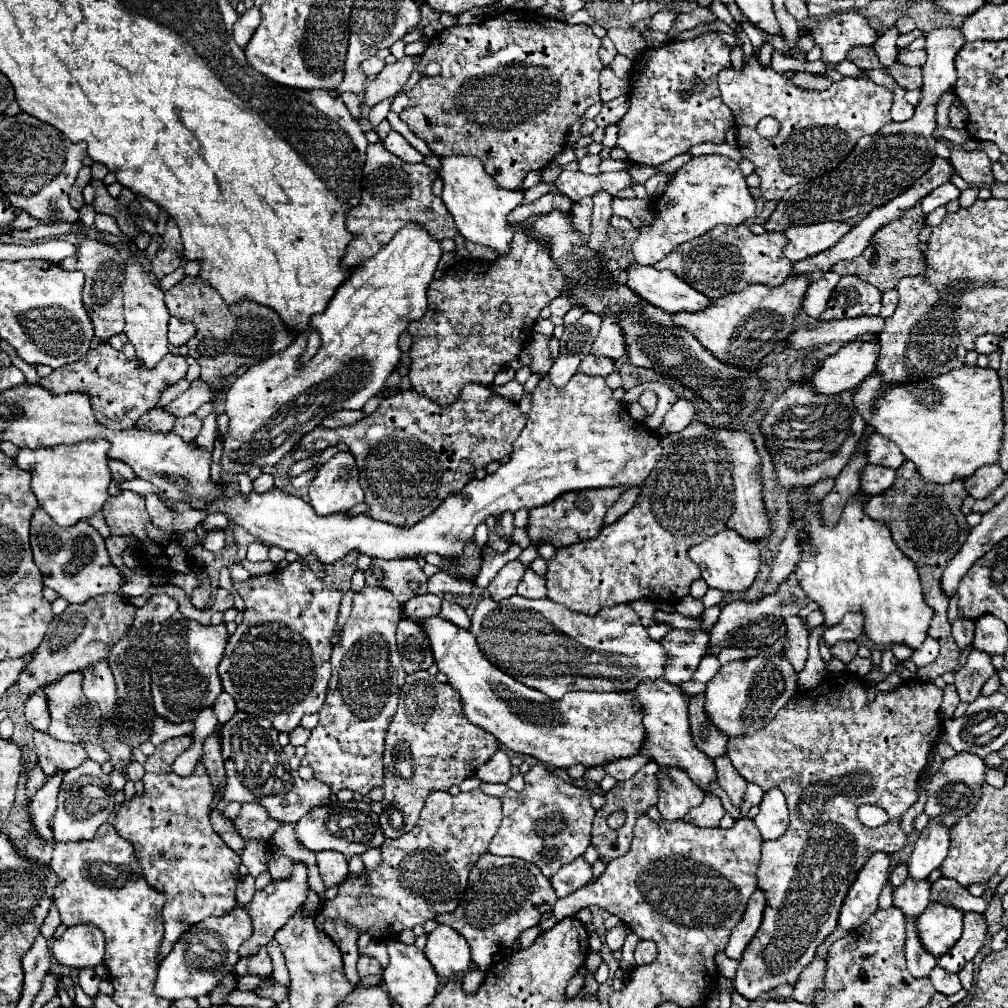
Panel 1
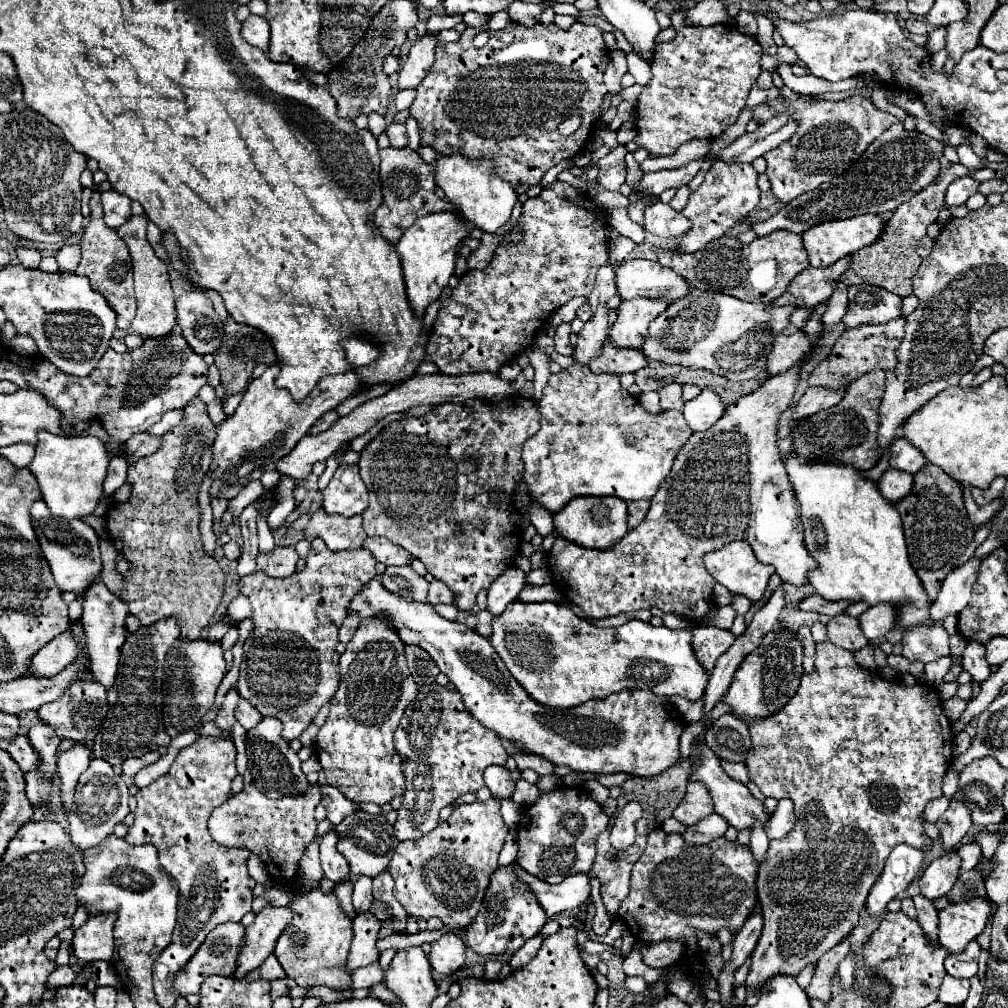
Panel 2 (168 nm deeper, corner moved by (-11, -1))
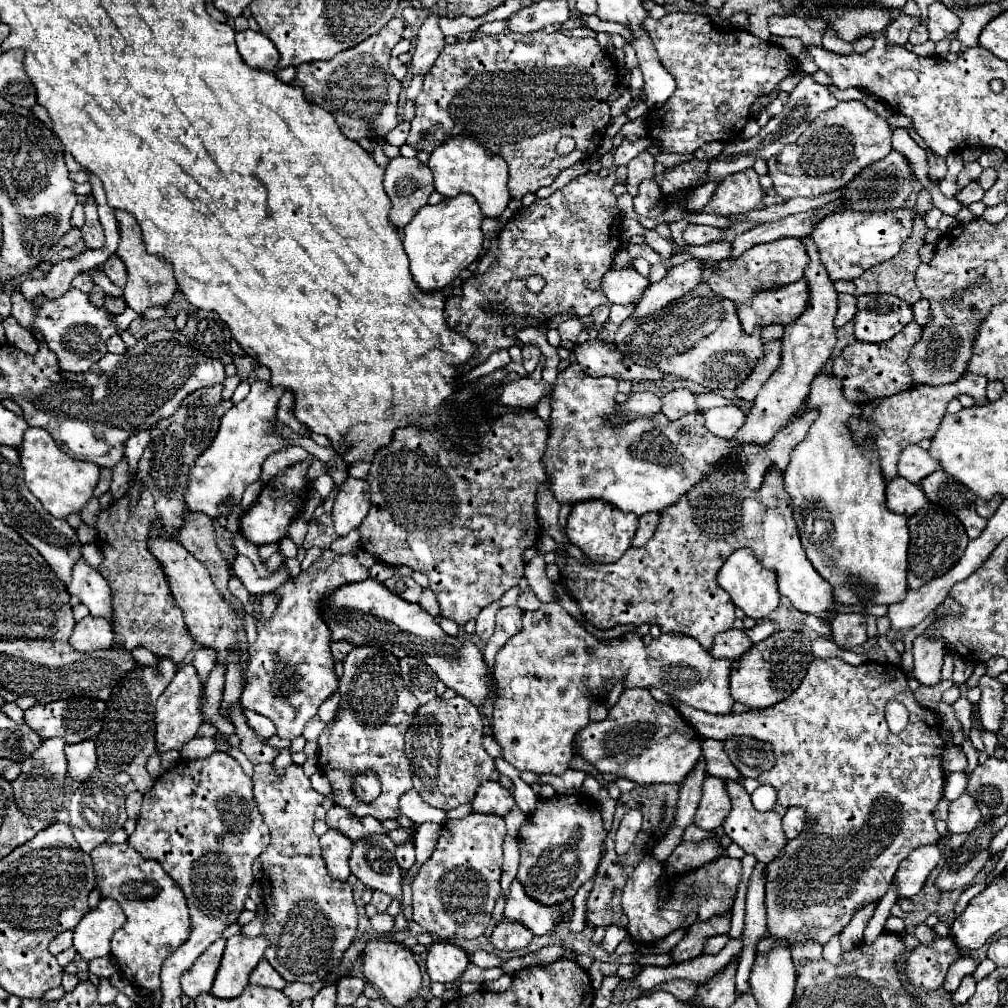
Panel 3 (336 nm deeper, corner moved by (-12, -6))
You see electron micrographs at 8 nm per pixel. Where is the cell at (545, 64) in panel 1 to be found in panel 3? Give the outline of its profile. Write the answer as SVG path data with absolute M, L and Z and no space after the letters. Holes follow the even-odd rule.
M507 32L497 36L479 36L469 42L447 44L429 74L425 74L423 90L415 98L415 118L411 120L407 144L417 150L433 152L447 138L477 138L481 146L505 158L509 164L511 198L521 200L529 192L535 194L541 186L551 186L561 170L579 160L591 158L599 148L605 128L611 120L607 96L617 84L617 74L611 70L615 70L613 62L607 58L595 38L569 38L563 32ZM563 136L571 136L577 144L567 156L559 156L555 150L559 138Z

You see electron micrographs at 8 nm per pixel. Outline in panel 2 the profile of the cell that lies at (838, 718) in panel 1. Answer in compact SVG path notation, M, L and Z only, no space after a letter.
M822 641L816 647L816 665L812 673L804 673L804 677L800 679L800 687L796 691L796 695L788 701L788 705L784 705L784 709L780 709L780 713L774 713L772 717L760 719L760 721L748 721L744 719L744 723L748 723L750 727L750 735L752 735L752 751L748 753L746 759L746 767L750 773L750 779L758 785L758 789L764 793L764 797L788 797L794 801L794 809L796 809L796 825L794 829L784 837L784 839L772 839L770 841L770 849L764 857L764 861L760 863L758 869L758 879L756 879L756 887L758 887L758 903L760 903L760 911L764 917L764 929L762 935L758 939L758 945L752 953L752 967L750 973L746 977L746 989L748 989L748 997L744 999L744 1003L740 1003L742 1007L752 1007L758 1001L760 995L760 987L764 985L766 979L784 973L784 975L798 975L806 965L816 963L826 951L830 951L840 939L844 939L858 923L858 915L866 905L866 897L872 889L872 885L876 883L876 877L880 877L884 863L888 859L888 853L892 853L892 849L898 843L904 841L912 841L912 847L916 849L924 849L928 851L932 847L932 839L926 835L924 831L924 823L922 823L922 813L924 807L942 797L942 777L946 773L946 769L950 767L952 761L952 733L950 733L950 721L944 715L942 709L942 701L938 699L936 689L928 687L926 683L916 683L914 687L904 685L902 679L884 679L878 671L868 671L864 667L860 667L854 661L854 655L846 649L840 649L836 645L832 645L830 641Z

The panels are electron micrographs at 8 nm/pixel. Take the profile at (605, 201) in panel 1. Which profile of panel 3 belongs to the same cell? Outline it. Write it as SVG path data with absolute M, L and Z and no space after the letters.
M645 138L639 140L639 142L621 142L615 150L615 156L613 156L613 164L629 164L631 158L635 158L639 152L643 152L651 142L647 142Z

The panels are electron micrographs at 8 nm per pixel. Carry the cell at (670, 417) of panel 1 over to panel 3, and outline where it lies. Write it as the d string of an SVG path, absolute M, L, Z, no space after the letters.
M719 406L719 408L709 408L703 412L705 416L705 428L721 438L731 438L739 428L741 422L745 420L745 412L737 406Z

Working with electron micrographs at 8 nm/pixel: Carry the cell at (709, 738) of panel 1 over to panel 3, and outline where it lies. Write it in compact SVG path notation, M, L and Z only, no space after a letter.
M733 736L725 742L725 754L745 778L757 778L773 766L773 750L767 742L751 736Z

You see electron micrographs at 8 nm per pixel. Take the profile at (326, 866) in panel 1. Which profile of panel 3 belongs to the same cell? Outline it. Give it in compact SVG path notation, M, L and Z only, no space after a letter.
M327 830L321 836L321 850L323 850L323 858L327 862L327 872L331 878L337 878L337 880L349 878L351 872L349 872L347 860L351 854L351 846L353 842L337 830Z

